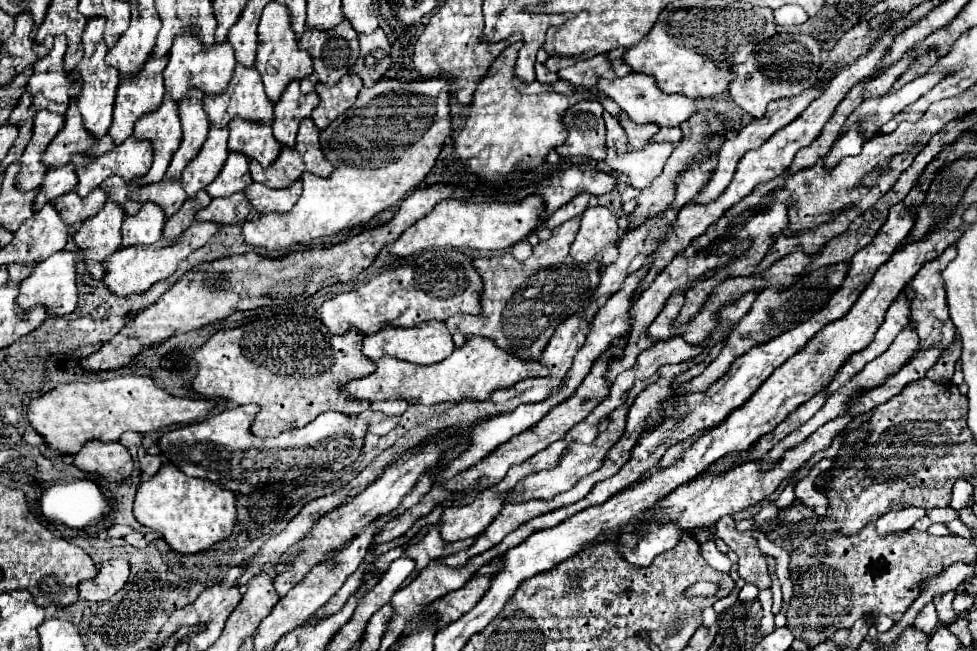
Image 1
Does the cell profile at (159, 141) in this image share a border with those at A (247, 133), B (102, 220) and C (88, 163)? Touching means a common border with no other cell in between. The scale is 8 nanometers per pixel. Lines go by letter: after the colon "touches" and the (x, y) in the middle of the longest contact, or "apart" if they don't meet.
A: apart
B: apart
C: touches (152, 152)

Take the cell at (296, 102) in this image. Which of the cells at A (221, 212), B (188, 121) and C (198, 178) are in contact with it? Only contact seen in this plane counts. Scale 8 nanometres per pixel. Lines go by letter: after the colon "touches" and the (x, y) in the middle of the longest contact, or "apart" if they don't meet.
A: apart
B: apart
C: apart

